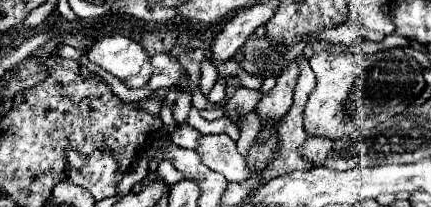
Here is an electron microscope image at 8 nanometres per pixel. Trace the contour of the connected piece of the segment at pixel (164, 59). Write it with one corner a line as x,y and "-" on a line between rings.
159,53
159,55
151,57
149,63
153,67
153,77
147,83
149,89
157,91
161,87
179,87
181,85
181,79
185,77
185,69
171,55

